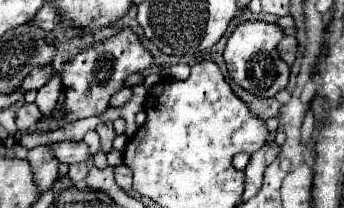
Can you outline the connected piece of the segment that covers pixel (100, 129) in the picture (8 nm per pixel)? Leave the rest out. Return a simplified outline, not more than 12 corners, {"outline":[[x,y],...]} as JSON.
{"outline":[[111,122],[99,124],[95,132],[101,138],[101,150],[109,154],[115,140]]}

